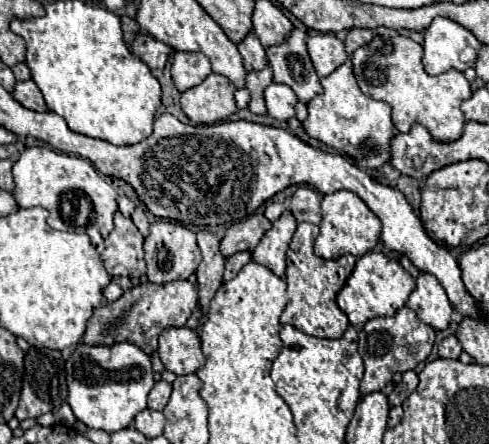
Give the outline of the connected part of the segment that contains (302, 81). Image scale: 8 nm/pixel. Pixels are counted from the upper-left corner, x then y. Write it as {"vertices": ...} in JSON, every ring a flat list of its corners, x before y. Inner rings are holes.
{"vertices":[[293,28,281,44,269,46,267,60,275,74,273,80,287,84,301,102,309,102,315,94,323,90,319,76,307,54,303,30]]}

